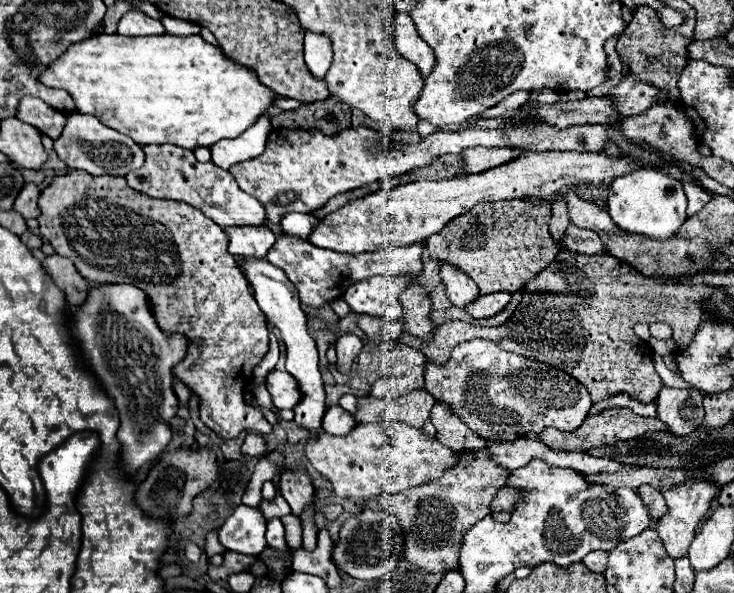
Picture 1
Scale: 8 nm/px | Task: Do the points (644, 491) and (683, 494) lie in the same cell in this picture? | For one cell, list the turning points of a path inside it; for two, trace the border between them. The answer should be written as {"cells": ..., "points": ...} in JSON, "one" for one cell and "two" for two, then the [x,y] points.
{"cells":"two","points":[[655,529],[657,528],[657,522],[665,514],[668,514],[669,511],[668,504],[666,503],[666,500],[664,499],[661,490]]}

